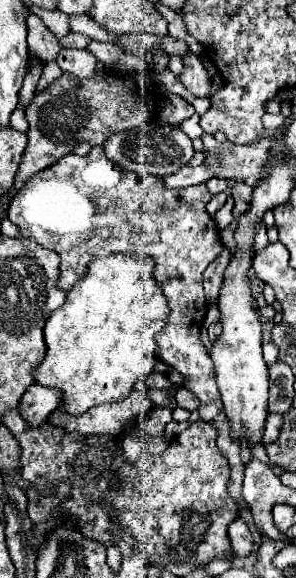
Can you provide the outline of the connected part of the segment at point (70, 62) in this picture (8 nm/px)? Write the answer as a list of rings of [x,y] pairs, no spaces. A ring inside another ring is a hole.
[[[62,49],[56,57],[56,63],[60,65],[62,71],[70,71],[82,79],[94,73],[98,59],[86,49]]]

